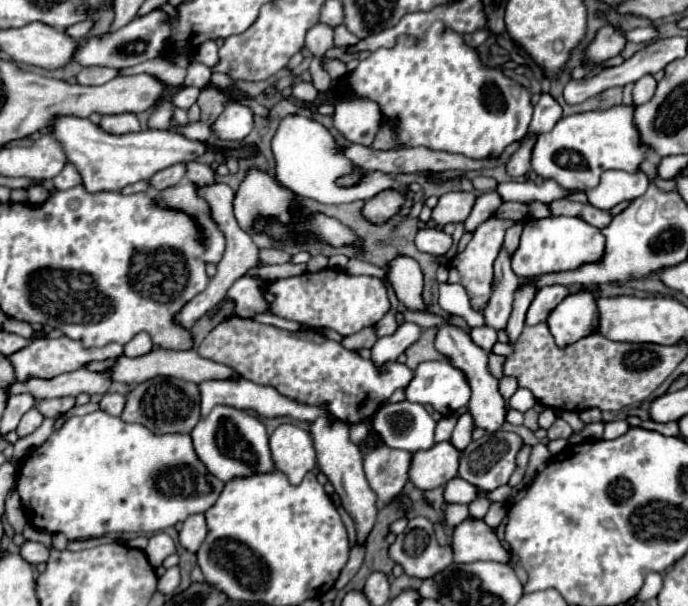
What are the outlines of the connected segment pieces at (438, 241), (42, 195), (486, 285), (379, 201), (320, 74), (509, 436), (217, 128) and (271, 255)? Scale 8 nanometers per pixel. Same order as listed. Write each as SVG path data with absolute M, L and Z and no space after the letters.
M420 229L416 235L416 247L424 253L444 255L452 247L452 235L442 229Z
M34 186L28 189L27 201L30 204L38 205L46 201L49 196L49 193L42 186Z
M490 217L488 221L484 221L482 225L478 225L478 229L474 231L472 241L466 245L466 249L462 253L458 253L450 263L448 263L448 271L450 271L450 279L448 283L460 283L464 285L464 289L470 295L470 303L474 309L484 309L490 293L492 293L492 263L498 255L498 249L502 247L504 241L504 233L506 229L512 225L514 221L510 219L498 219L498 217Z
M384 189L372 199L364 201L362 217L366 217L366 221L374 225L382 225L390 221L394 215L398 215L404 203L406 203L406 195L402 189Z
M313 58L309 71L312 78L311 82L314 87L316 87L316 89L321 93L327 92L332 80L329 74L323 69L319 58Z
M494 431L494 433L486 433L482 439L472 441L460 457L460 477L470 481L472 485L478 485L480 489L496 489L504 483L508 483L512 471L514 471L514 457L518 453L518 449L522 447L522 439L516 433L508 433L508 431Z
M230 103L212 125L214 133L222 139L244 139L252 131L252 127L252 111L238 103Z
M262 249L260 251L260 257L262 257L262 263L264 265L278 265L278 263L288 263L292 257L282 251L282 249Z

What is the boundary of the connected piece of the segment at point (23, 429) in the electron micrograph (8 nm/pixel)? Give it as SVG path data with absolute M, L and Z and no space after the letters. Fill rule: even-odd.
M30 409L30 411L22 417L22 421L20 421L18 429L16 429L18 437L26 437L26 435L34 433L34 431L42 425L42 419L44 419L44 417L42 417L36 409Z

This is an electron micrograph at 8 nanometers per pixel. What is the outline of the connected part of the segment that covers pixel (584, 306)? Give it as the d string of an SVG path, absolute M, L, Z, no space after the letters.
M580 287L578 291L568 293L548 313L546 325L560 349L596 333L600 327L598 293L590 287Z

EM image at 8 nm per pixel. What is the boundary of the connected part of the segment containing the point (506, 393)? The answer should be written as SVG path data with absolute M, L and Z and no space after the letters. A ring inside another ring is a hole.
M512 377L500 379L500 395L504 397L504 401L508 401L516 393L516 389L518 389L518 385L516 385L516 381Z

